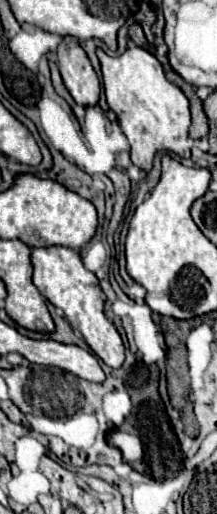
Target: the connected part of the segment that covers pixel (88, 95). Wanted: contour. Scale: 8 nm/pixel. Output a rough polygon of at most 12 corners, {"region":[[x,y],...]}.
{"region":[[76,39],[58,45],[62,81],[78,105],[96,105],[98,75]]}

